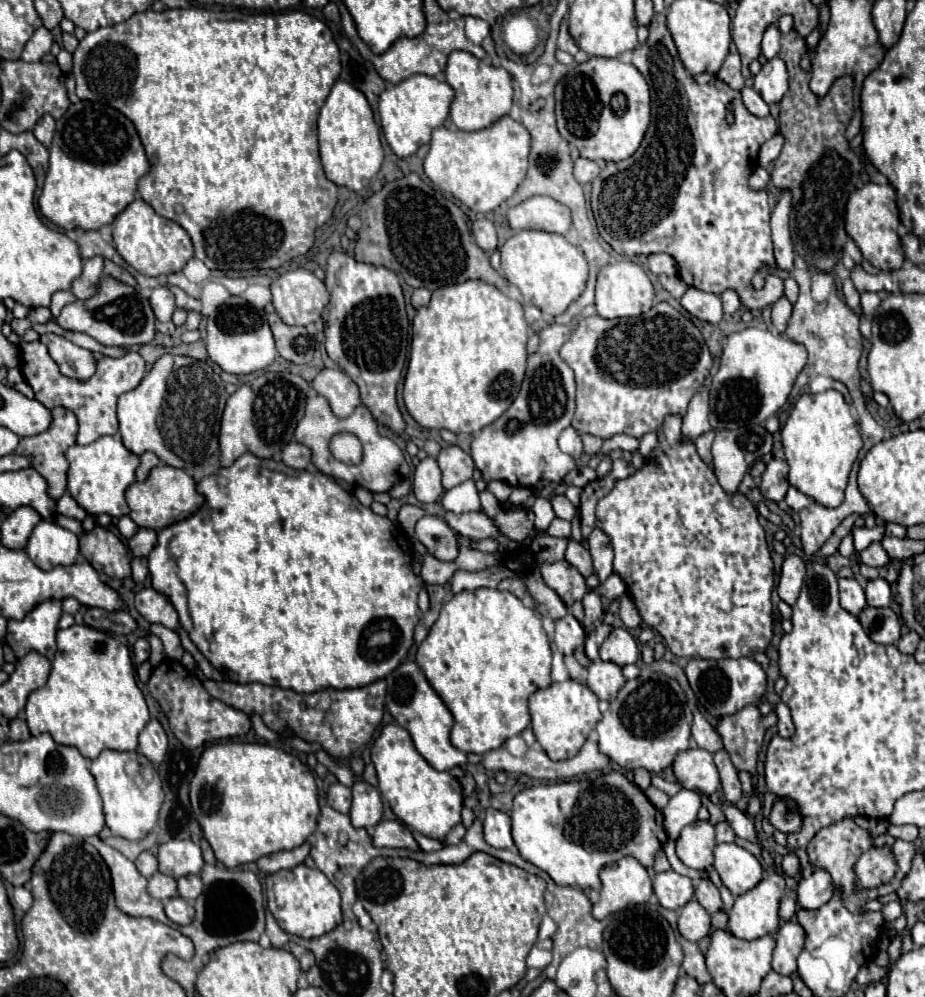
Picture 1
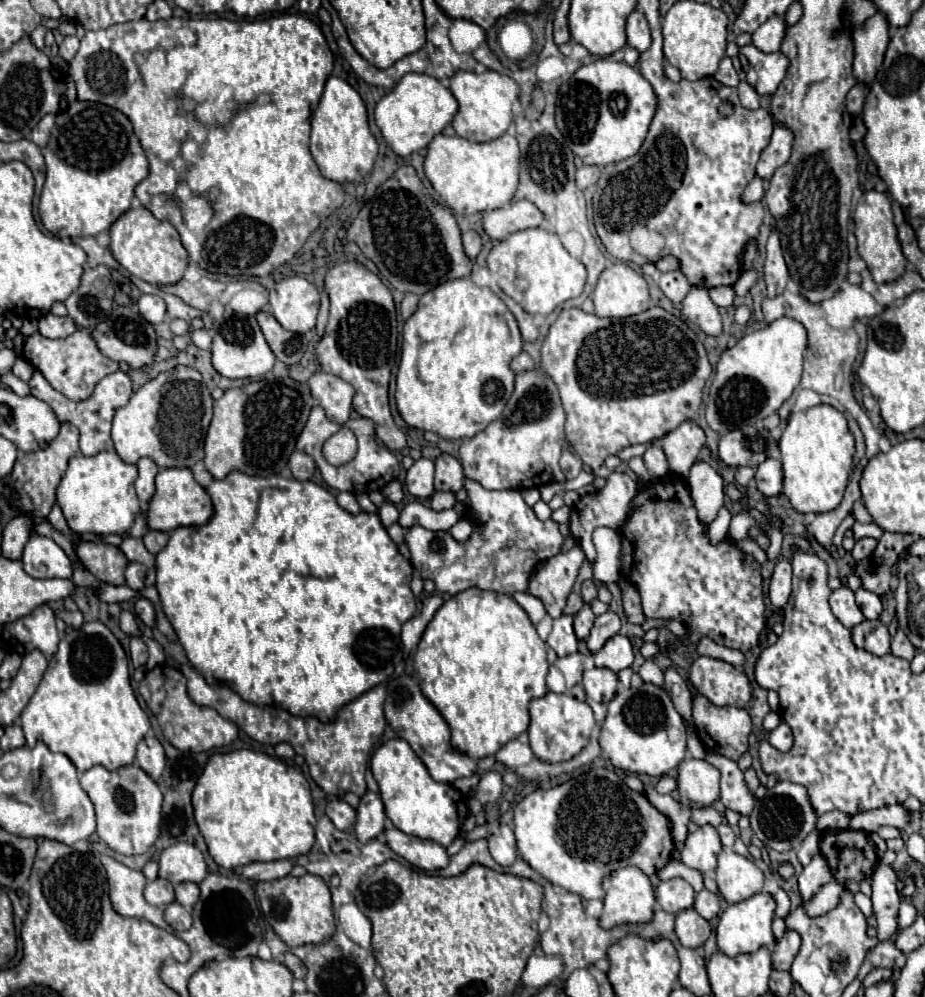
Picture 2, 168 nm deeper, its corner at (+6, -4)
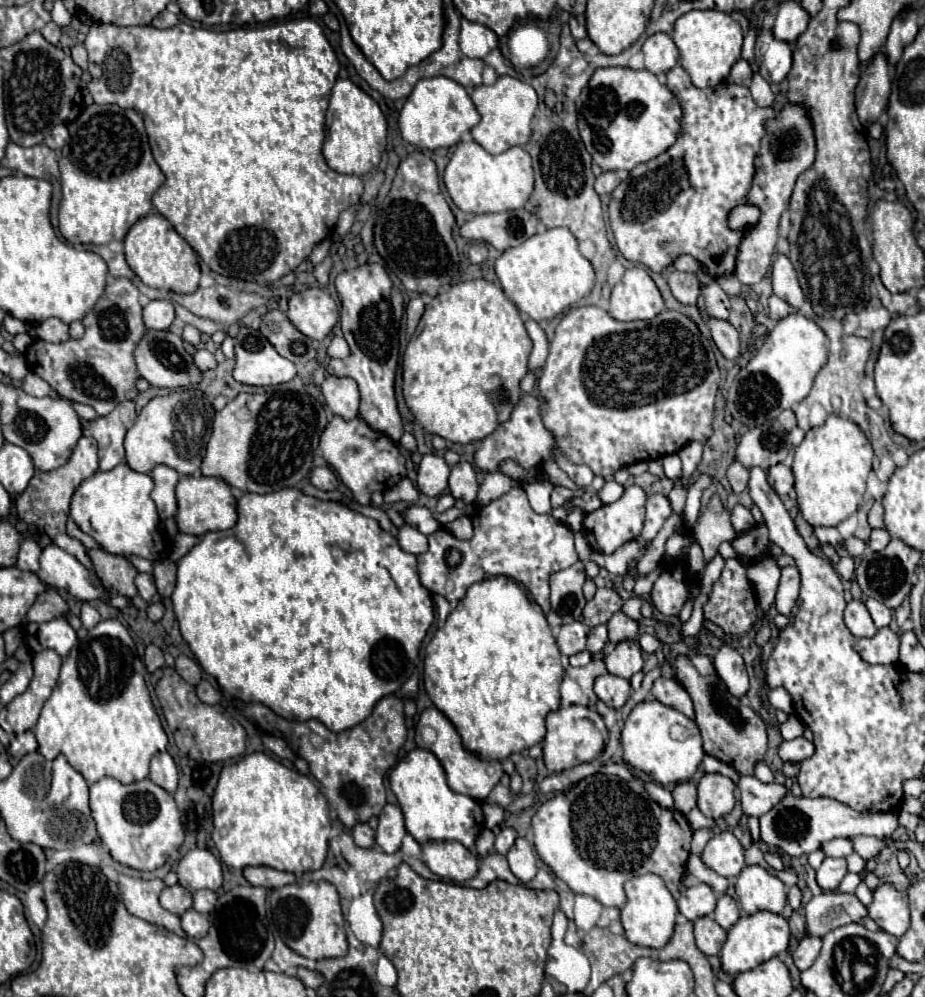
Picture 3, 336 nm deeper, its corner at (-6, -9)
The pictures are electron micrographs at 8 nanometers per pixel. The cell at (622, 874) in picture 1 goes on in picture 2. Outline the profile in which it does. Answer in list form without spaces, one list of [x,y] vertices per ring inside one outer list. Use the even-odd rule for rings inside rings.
[[[626,866],[620,868],[616,872],[612,872],[610,876],[604,878],[604,890],[606,890],[606,898],[604,898],[604,912],[600,916],[600,926],[604,930],[610,930],[618,924],[648,924],[654,916],[654,888],[648,880],[648,876],[636,868],[636,866]]]

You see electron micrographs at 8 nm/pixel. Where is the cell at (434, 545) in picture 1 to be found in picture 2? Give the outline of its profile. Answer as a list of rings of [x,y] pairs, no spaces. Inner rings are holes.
[[[466,478],[464,490],[470,494],[474,532],[466,542],[458,542],[450,532],[432,532],[412,526],[406,534],[410,562],[414,570],[436,584],[436,592],[458,594],[466,588],[482,588],[502,594],[528,592],[528,580],[538,562],[560,554],[564,536],[554,520],[538,520],[534,510],[522,500],[518,490],[486,490],[476,480]],[[486,562],[486,568],[484,568]]]

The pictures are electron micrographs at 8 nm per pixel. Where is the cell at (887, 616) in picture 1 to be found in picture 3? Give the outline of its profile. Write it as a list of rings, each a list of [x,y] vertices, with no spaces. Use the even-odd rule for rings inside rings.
[[[882,627],[874,637],[858,639],[854,649],[860,653],[860,657],[868,663],[880,663],[880,665],[896,665],[898,663],[898,651],[900,651],[900,637],[890,629]]]

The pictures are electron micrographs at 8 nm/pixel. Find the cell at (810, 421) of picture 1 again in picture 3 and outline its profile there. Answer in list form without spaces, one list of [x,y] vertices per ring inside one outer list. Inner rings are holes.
[[[828,415],[826,423],[812,427],[804,441],[794,451],[792,471],[796,475],[796,495],[802,517],[812,525],[834,527],[850,517],[862,503],[866,491],[866,479],[874,463],[874,451],[866,435],[854,421],[838,415]]]

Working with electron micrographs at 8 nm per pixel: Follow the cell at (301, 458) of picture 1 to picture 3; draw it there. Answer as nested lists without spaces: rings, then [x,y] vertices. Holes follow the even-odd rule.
[[[316,467],[310,473],[310,483],[322,491],[330,491],[338,487],[338,479],[330,467]]]

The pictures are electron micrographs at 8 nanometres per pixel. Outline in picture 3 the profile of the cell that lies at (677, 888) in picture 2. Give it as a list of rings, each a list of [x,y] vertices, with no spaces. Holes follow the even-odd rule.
[[[694,883],[682,891],[678,899],[678,911],[688,919],[694,921],[698,917],[710,915],[716,907],[714,891],[704,883]]]

